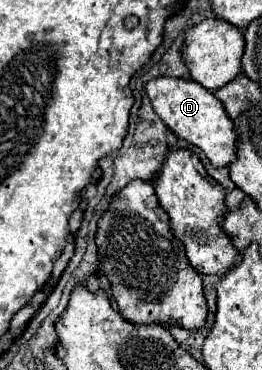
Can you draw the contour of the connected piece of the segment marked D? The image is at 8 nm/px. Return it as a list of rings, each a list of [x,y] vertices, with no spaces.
[[[154,78],[146,84],[146,94],[152,102],[154,112],[164,124],[180,138],[198,146],[214,166],[228,166],[236,156],[236,134],[232,120],[228,118],[222,102],[204,86],[184,78]]]

